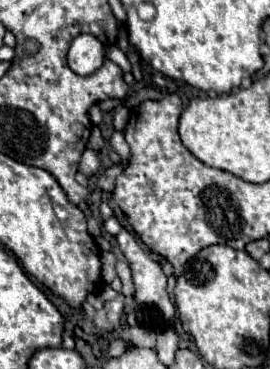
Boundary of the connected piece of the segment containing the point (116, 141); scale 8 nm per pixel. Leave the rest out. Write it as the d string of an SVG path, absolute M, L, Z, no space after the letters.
M116 131L116 133L110 137L109 143L112 145L112 149L122 157L122 163L126 163L128 157L130 157L130 149L128 149L128 143L126 143L126 139L124 139L124 133Z

